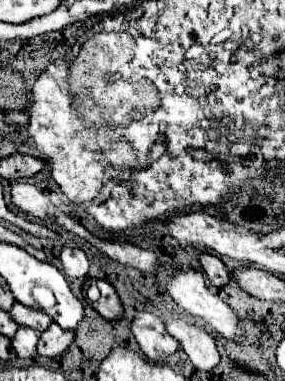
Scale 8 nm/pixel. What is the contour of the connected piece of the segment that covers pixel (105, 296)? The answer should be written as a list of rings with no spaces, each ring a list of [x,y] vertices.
[[[97,280],[97,288],[101,290],[101,298],[97,302],[91,302],[91,306],[107,320],[123,318],[123,304],[113,284],[107,280]]]

